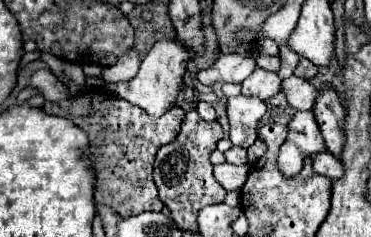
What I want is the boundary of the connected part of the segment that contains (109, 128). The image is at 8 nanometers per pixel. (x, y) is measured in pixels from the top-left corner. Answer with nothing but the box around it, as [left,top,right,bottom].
[66,91,184,217]

